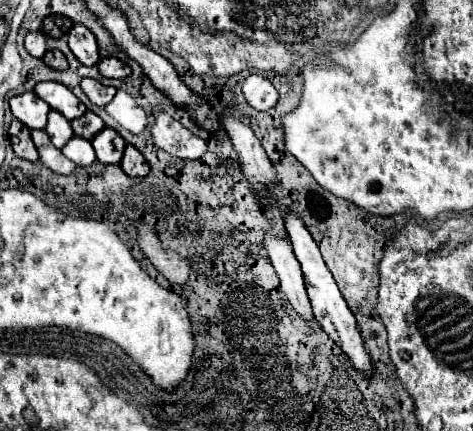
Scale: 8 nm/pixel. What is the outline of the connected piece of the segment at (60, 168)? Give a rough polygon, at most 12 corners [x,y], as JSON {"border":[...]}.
{"border":[[31,131],[39,159],[59,175],[75,169],[45,131]]}

